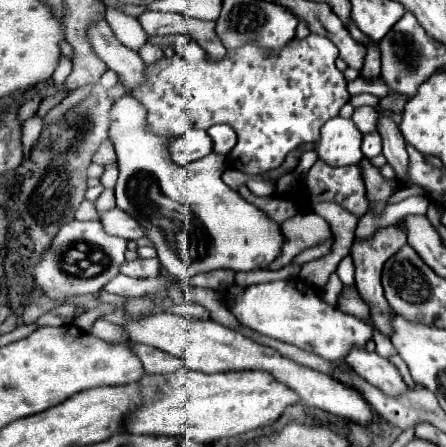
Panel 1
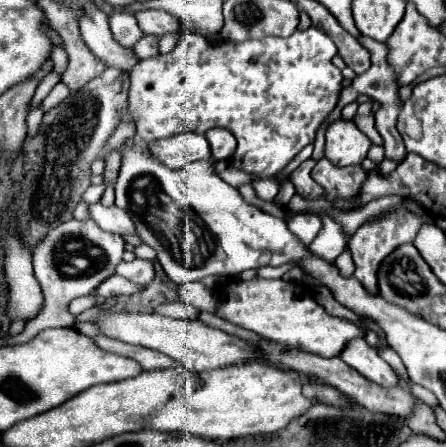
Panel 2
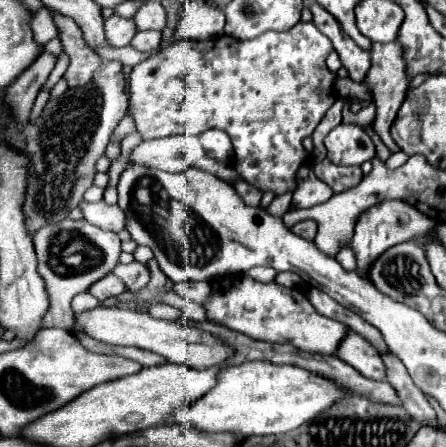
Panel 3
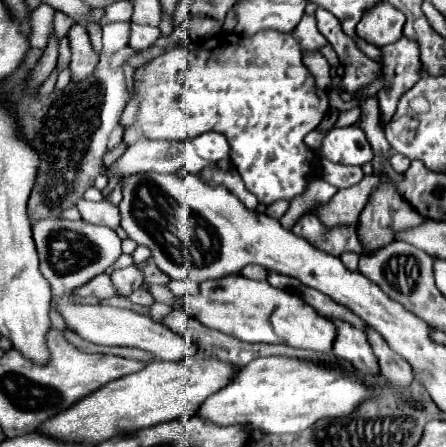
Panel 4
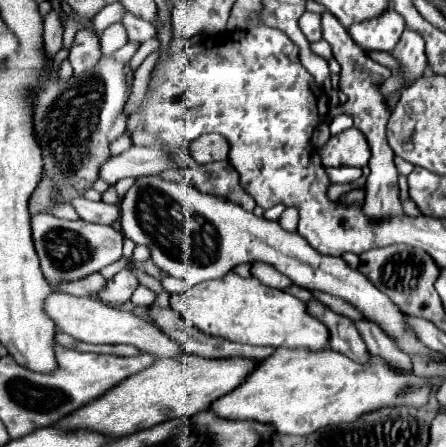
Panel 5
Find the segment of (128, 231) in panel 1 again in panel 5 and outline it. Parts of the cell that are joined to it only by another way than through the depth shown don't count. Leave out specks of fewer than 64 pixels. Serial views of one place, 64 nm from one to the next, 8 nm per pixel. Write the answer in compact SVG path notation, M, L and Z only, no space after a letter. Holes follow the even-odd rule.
M84 196L74 198L70 202L74 206L74 210L78 212L78 216L86 222L96 222L96 224L112 224L114 220L118 220L118 206L106 204L106 202L92 202L86 200Z

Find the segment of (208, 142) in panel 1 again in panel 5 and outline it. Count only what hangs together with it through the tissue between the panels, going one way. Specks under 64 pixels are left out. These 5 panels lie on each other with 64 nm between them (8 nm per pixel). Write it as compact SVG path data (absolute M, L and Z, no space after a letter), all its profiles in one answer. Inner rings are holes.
M158 144L132 146L124 154L108 158L100 166L100 178L108 184L116 184L118 180L128 176L160 174L166 168L172 168L172 162L166 158L166 152Z

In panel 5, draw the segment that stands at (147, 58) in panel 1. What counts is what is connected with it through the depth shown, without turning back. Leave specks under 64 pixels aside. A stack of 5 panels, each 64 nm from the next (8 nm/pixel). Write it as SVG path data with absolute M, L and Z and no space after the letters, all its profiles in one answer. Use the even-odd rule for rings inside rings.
M124 12L124 16L122 16L120 22L126 28L128 38L134 40L134 42L140 42L140 44L146 42L146 40L150 40L150 38L154 38L154 34L156 34L156 30L154 30L154 26L150 22L146 22L142 18L136 18L130 12Z

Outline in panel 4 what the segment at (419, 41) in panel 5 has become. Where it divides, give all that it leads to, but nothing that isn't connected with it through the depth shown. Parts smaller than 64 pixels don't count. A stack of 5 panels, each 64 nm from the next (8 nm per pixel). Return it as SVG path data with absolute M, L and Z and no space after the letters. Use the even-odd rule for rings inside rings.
M400 38L398 42L384 46L384 88L378 92L378 102L382 110L382 124L386 124L396 112L400 96L410 90L422 76L420 46L416 40Z

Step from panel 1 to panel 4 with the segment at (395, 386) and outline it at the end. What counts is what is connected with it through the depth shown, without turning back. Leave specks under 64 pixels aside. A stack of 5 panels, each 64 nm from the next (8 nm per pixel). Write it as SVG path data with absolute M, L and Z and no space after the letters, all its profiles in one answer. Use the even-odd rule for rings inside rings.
M332 320L332 322L336 324L336 340L332 352L342 360L352 362L364 376L376 374L378 360L366 340L366 334L348 322L342 320Z

